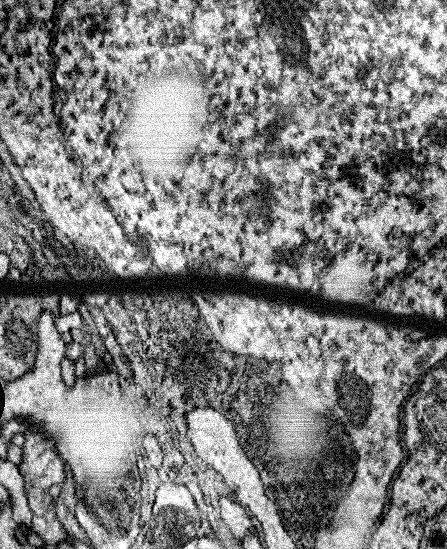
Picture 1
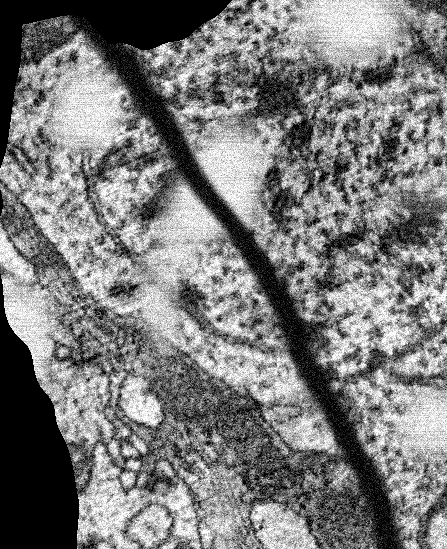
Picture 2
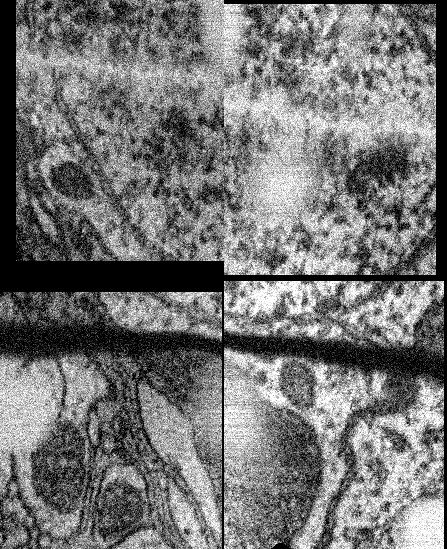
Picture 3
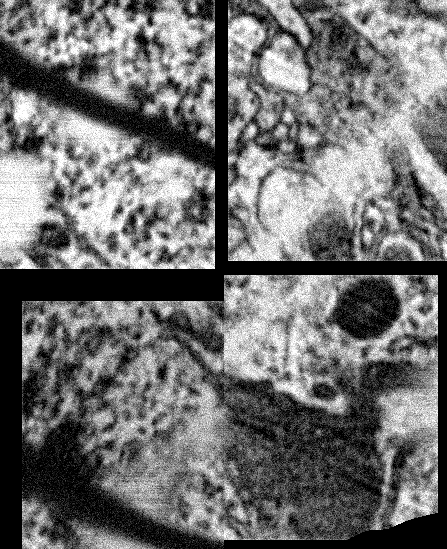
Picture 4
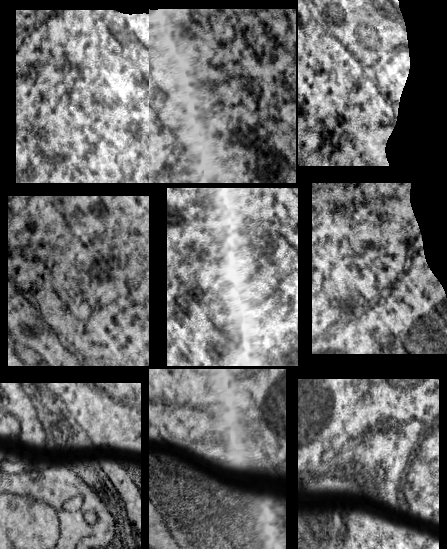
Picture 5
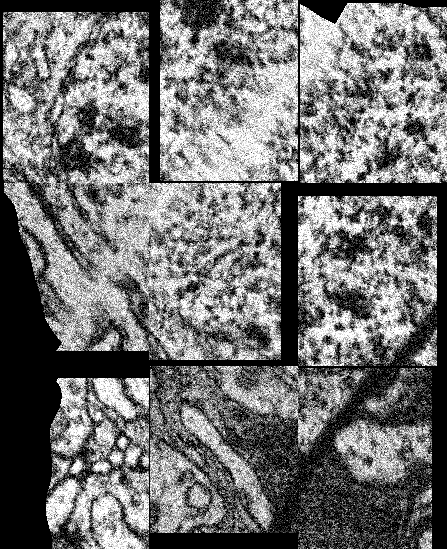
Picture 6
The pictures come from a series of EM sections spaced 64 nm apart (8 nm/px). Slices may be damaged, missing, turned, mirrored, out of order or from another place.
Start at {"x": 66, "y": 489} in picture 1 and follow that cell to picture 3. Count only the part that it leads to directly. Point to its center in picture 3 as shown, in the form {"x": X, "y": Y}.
{"x": 14, "y": 507}

